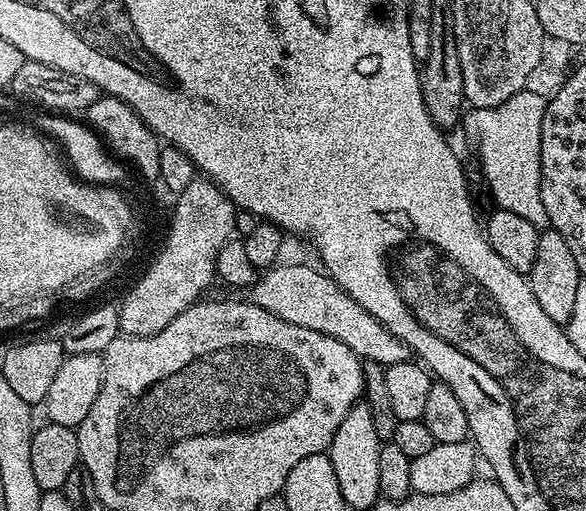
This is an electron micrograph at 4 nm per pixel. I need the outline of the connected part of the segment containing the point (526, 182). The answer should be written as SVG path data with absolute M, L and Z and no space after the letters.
M527 89L508 97L495 107L476 107L463 114L460 123L472 138L478 142L478 163L482 166L482 175L490 186L490 195L497 206L508 213L517 213L519 217L528 217L532 225L539 229L549 224L550 218L544 209L544 197L540 197L540 129L546 112L547 96L538 91Z

